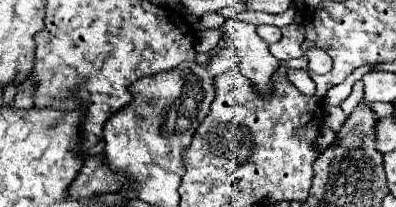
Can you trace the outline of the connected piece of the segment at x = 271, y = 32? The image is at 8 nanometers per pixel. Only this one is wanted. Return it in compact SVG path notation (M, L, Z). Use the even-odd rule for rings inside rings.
M257 26L257 34L267 42L267 44L273 44L281 38L281 30L275 28L275 26Z

